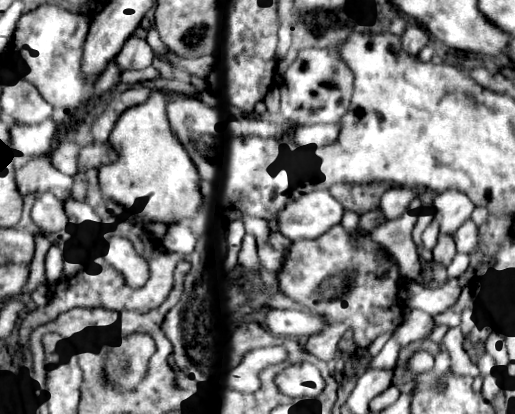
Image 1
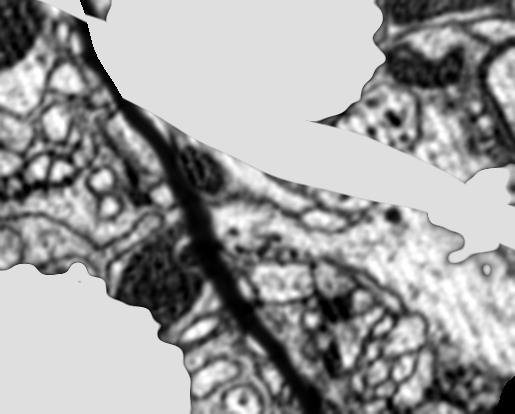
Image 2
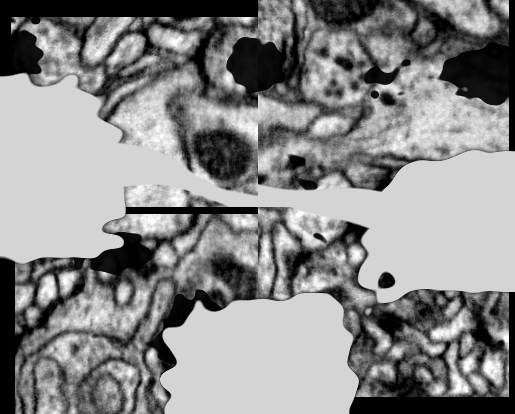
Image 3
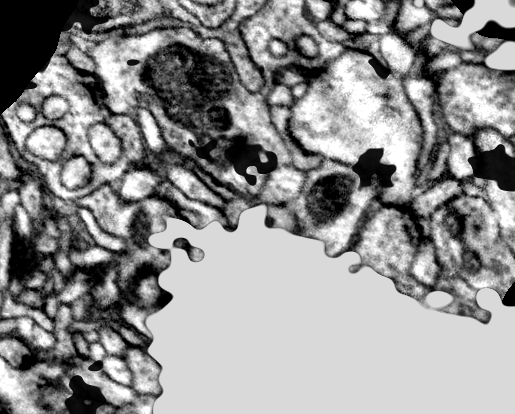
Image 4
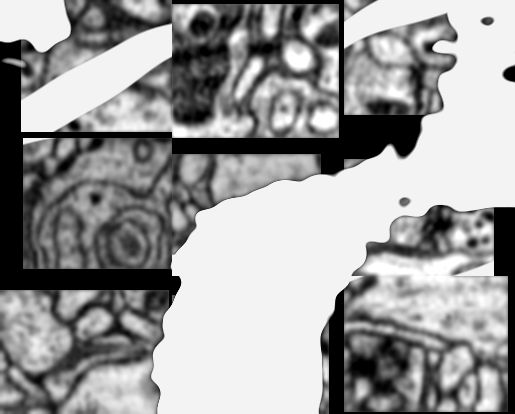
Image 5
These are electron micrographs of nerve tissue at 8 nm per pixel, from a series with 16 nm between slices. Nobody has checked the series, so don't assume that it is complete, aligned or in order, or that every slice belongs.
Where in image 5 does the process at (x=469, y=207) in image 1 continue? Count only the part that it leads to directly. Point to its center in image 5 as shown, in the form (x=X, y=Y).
(x=458, y=362)

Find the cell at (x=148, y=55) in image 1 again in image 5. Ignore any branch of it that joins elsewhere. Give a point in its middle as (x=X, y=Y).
(x=95, y=322)

